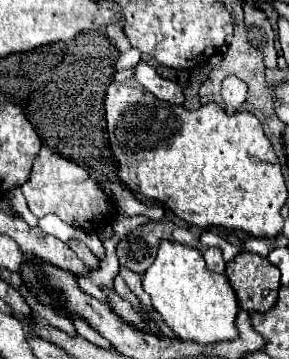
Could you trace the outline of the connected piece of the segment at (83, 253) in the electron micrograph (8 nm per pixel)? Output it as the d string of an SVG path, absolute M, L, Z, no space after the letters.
M72 240L72 242L70 242L70 248L76 252L76 256L78 256L90 270L98 270L98 268L100 268L100 260L90 252L90 248L88 248L84 242Z

